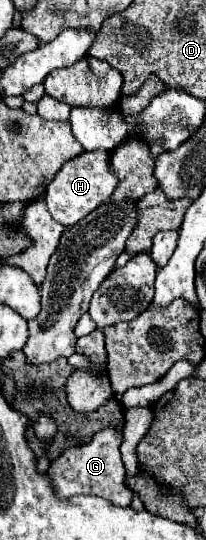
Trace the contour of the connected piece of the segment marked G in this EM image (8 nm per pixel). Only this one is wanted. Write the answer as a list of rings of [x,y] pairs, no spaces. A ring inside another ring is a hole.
[[[106,427],[98,431],[90,443],[80,447],[70,447],[60,457],[56,457],[48,469],[48,475],[52,477],[58,497],[68,499],[74,495],[96,495],[108,499],[114,505],[128,507],[132,501],[132,491],[126,487],[124,481],[126,471],[120,459],[120,445],[122,445],[122,429]]]

